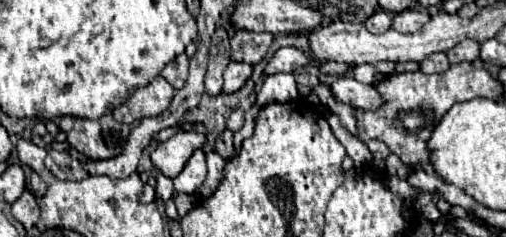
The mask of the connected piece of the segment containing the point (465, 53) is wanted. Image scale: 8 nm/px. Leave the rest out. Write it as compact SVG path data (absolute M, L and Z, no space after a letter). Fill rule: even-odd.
M463 41L461 45L457 45L457 49L451 49L447 53L447 57L451 63L461 63L461 61L475 63L479 59L479 51L481 51L481 47L477 41Z

